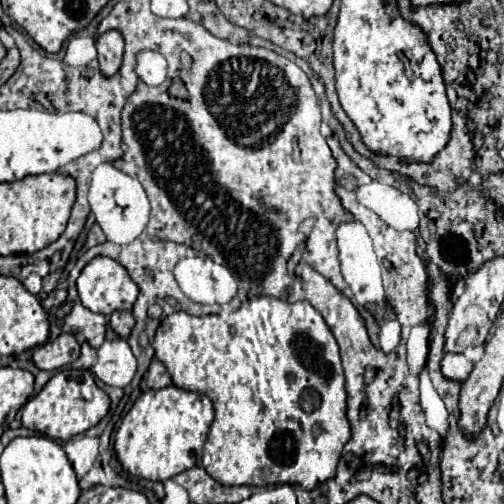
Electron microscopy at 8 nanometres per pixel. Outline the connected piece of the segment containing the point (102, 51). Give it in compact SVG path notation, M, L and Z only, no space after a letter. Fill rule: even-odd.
M106 31L96 39L98 63L104 77L112 77L118 73L124 59L124 37L116 31Z

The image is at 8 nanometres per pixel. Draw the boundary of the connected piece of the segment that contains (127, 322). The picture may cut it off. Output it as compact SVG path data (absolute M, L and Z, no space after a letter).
M124 311L124 313L112 313L110 317L110 327L122 337L122 339L128 339L132 327L134 327L134 317L130 311Z

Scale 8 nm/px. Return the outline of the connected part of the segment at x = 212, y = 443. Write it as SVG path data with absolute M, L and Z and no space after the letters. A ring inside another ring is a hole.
M256 297L252 301L242 303L240 309L236 309L228 315L204 315L204 317L194 317L184 311L176 311L160 323L152 347L156 351L156 359L160 359L166 365L166 369L172 377L172 383L176 387L186 389L186 391L204 393L214 403L216 421L212 421L212 427L210 427L210 433L208 433L208 439L204 445L204 457L202 457L202 465L214 481L218 481L220 485L266 487L266 485L278 485L278 479L280 479L280 483L300 485L304 491L312 491L336 475L336 467L338 467L342 449L350 441L350 423L346 417L344 371L342 371L342 363L340 363L340 351L338 351L338 345L336 345L336 339L334 339L330 327L326 325L320 311L316 307L312 307L308 301L296 301L292 305L288 301L274 299L274 297ZM314 425L320 425L322 433L314 435Z

